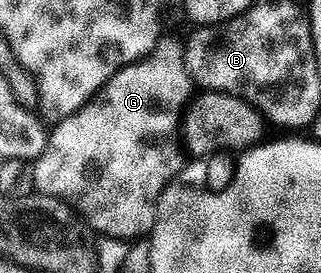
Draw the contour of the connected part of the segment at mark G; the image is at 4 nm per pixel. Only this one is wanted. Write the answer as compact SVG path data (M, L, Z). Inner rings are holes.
M163 36L145 58L120 68L72 116L53 123L46 147L32 162L34 190L62 199L91 231L95 230L95 235L123 240L149 235L158 218L158 198L180 169L177 156L162 147L162 138L173 130L175 133L176 119L191 97L192 83L186 70L183 43Z

